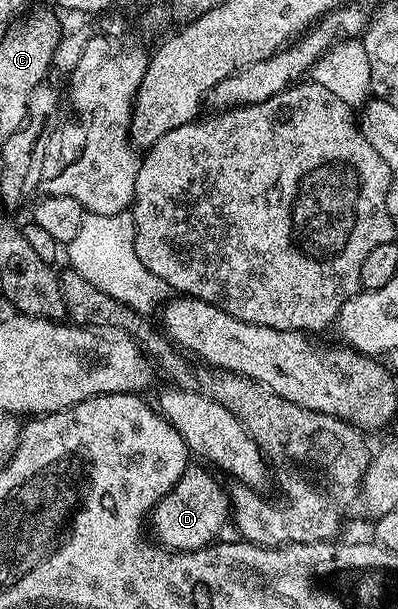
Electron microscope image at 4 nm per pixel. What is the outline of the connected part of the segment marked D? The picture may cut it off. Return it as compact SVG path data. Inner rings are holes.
M195 467L185 469L178 483L152 508L150 533L163 548L191 553L193 549L213 544L221 536L220 528L230 517L230 497L216 482L217 474L212 473Z

